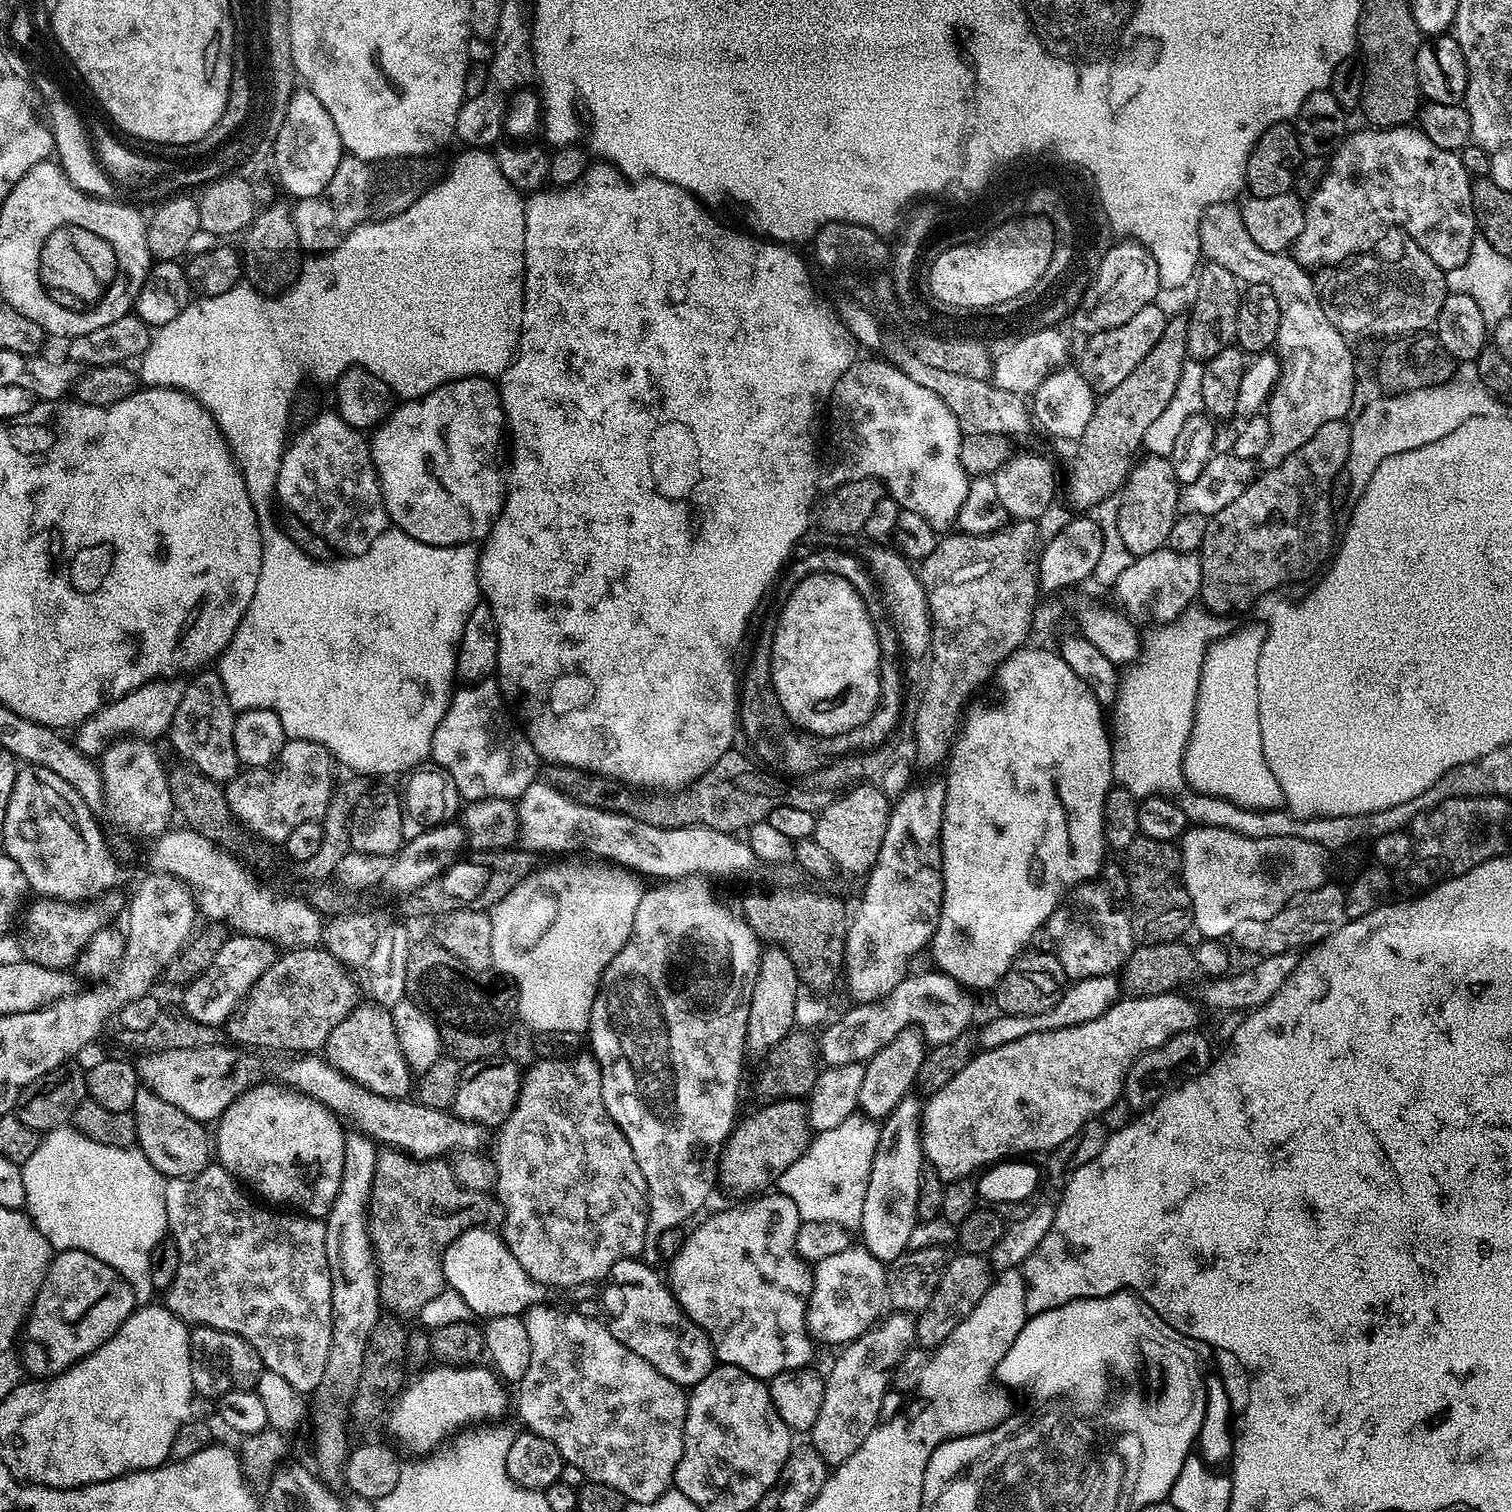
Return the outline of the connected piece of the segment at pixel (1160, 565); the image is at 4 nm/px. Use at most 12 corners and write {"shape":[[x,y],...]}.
{"shape":[[1167,546],[1133,559],[1124,600],[1175,620],[1200,596],[1196,552]]}

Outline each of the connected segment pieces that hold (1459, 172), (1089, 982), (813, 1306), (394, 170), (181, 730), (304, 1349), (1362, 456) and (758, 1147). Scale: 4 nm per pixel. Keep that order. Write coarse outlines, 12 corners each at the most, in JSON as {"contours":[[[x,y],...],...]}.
{"contours":[[[1416,126],[1339,141],[1290,248],[1328,270],[1385,228],[1445,273],[1473,177]],[[1115,975],[1077,980],[1037,1016],[996,1014],[984,1050],[1072,1028],[1117,1003]],[[863,1246],[812,1272],[813,1341],[847,1346],[881,1319],[888,1272]],[[345,155],[321,200],[290,215],[297,245],[331,252],[416,201],[404,162]],[[219,671],[184,684],[177,754],[206,778],[241,767],[234,709]],[[222,1166],[165,1183],[166,1306],[315,1393],[324,1224]],[[1475,363],[1351,421],[1346,475],[1496,412]],[[776,1098],[733,1127],[718,1184],[752,1198],[810,1143],[806,1108]]]}

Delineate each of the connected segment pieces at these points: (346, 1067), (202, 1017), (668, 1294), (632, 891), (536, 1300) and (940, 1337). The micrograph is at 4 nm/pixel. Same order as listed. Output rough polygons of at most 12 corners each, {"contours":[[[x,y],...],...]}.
{"contours":[[[365,1002],[334,1026],[326,1059],[369,1092],[412,1084],[391,1011]],[[234,934],[191,980],[183,1011],[223,1025],[276,961],[271,939]],[[629,1258],[603,1285],[622,1346],[681,1386],[718,1364],[665,1277]],[[599,863],[533,871],[490,910],[537,1033],[588,1028],[642,895]],[[470,1228],[444,1252],[445,1283],[486,1318],[545,1303],[499,1233]],[[984,1256],[943,1265],[915,1317],[916,1344],[935,1350],[982,1302]]]}

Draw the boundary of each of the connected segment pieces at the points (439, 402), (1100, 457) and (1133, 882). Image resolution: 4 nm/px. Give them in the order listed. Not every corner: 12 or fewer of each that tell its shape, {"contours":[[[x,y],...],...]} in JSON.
{"contours":[[[491,379],[380,420],[389,521],[449,548],[490,534],[506,491]],[[1187,319],[1096,400],[1068,500],[1088,508],[1124,487],[1144,435],[1176,396]],[[1137,838],[1123,860],[1137,945],[1194,922],[1179,847]]]}

